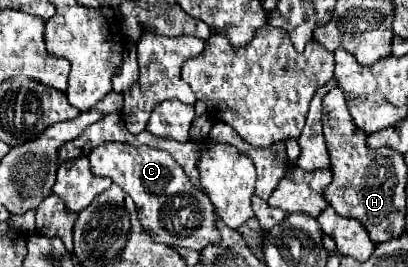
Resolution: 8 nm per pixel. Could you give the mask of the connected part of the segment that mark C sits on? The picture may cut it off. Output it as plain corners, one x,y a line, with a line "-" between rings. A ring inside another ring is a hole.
102,143
92,149
88,159
94,175
110,177
112,183
122,187
122,191
134,199
138,219
156,243
176,249
188,247
194,251
202,251
208,245
220,245
216,213
208,195
190,183
184,169
170,153
146,145
132,147
128,143

